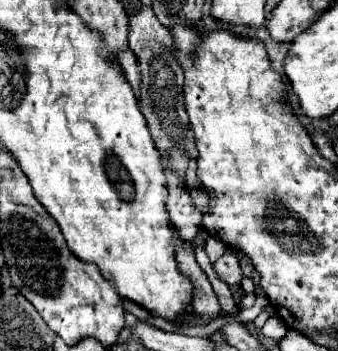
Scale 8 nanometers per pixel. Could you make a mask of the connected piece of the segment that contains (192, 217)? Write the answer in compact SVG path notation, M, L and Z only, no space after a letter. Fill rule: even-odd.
M161 158L163 170L165 170L165 178L167 178L167 212L171 216L171 224L177 228L179 236L193 244L193 238L201 226L201 212L193 206L191 194L187 188L179 188L179 176L175 176L171 172L171 168L167 168L167 158Z

